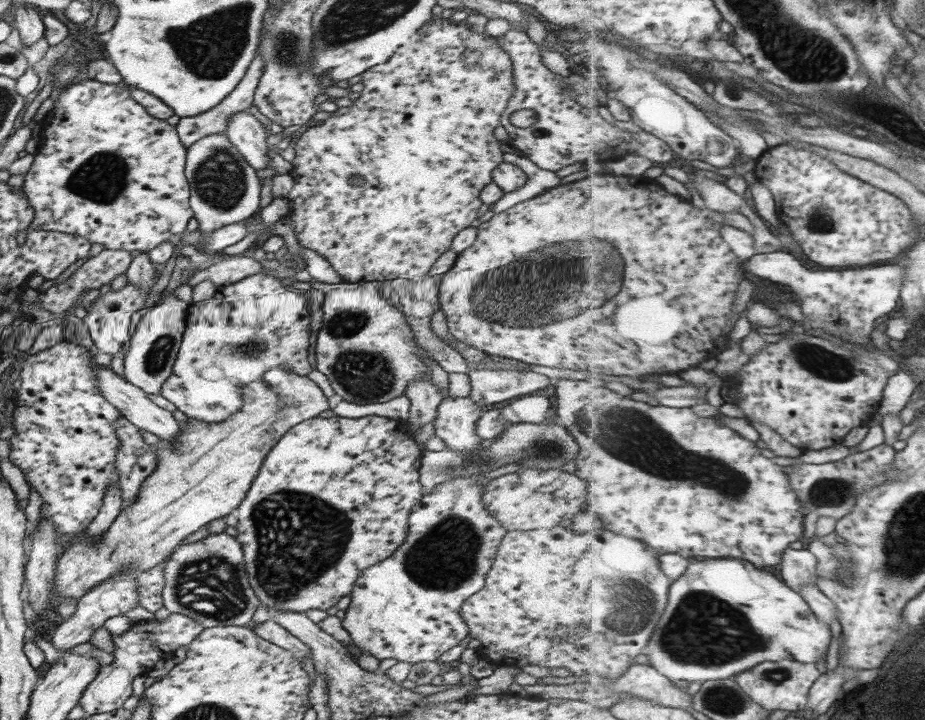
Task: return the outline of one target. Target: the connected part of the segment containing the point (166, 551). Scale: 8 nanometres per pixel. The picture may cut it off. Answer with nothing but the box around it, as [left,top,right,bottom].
[52,372,330,605]

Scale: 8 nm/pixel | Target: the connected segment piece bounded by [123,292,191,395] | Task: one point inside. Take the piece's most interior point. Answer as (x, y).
(148, 361)

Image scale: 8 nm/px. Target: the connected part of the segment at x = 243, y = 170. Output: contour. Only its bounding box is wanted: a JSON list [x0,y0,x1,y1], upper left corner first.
[184,134,260,253]

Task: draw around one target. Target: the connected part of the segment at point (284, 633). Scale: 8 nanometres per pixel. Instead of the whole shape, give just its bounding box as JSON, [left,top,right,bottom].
[245,618,310,662]

